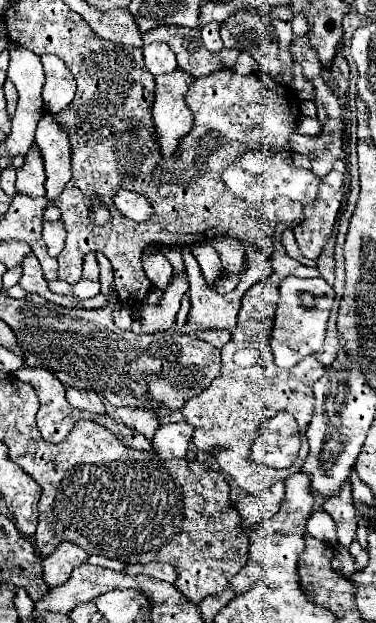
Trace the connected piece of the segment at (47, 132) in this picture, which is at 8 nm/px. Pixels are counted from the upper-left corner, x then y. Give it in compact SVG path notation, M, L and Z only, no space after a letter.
M43 114L37 132L35 132L35 144L39 144L43 160L45 160L45 172L47 172L47 198L49 206L45 208L47 220L59 220L61 212L55 206L55 198L63 192L65 184L71 180L71 142L67 132L53 120L53 114Z

